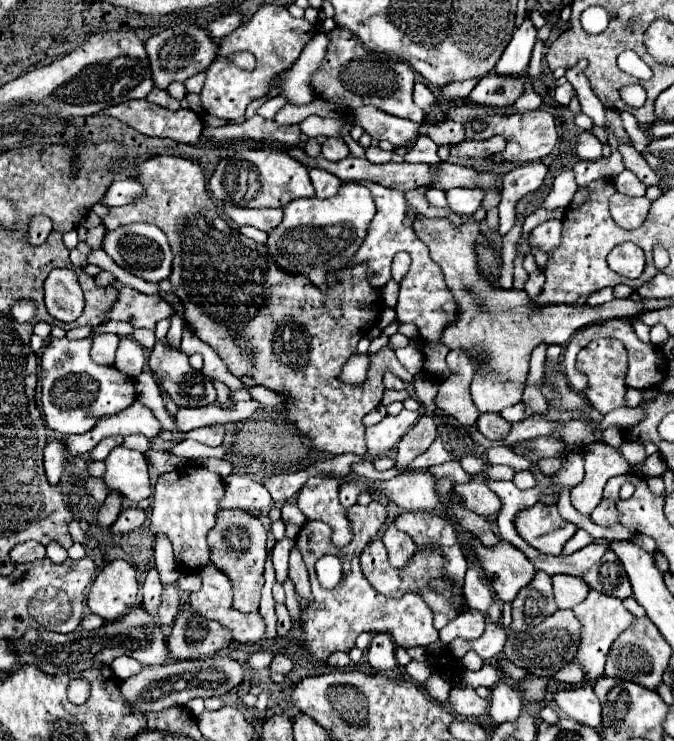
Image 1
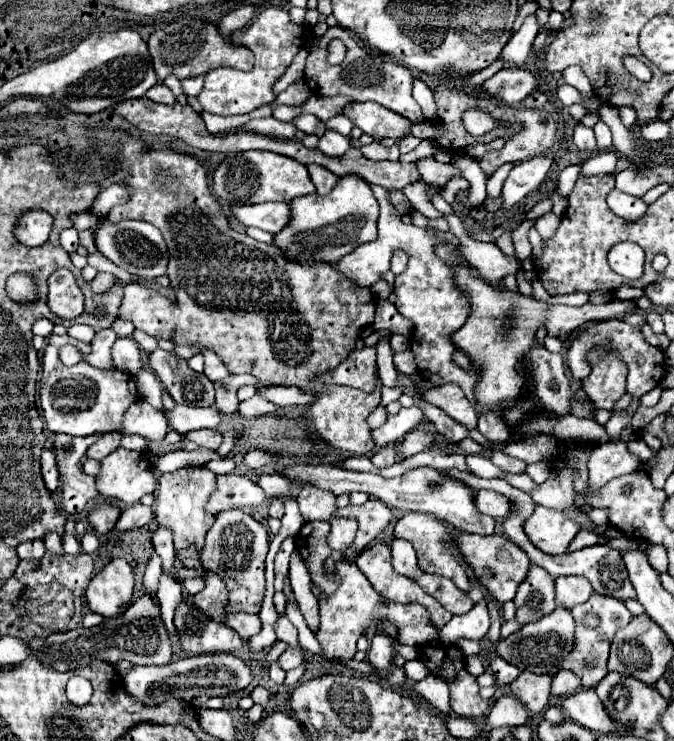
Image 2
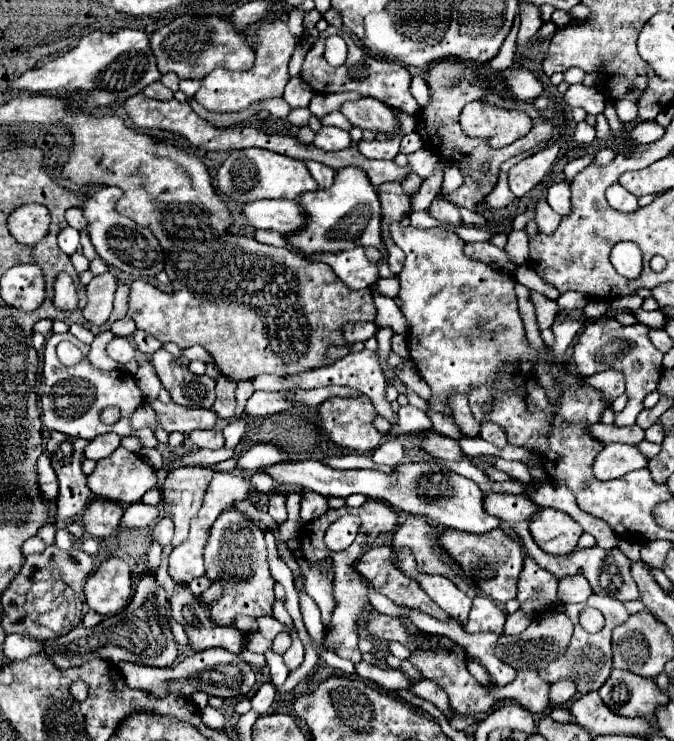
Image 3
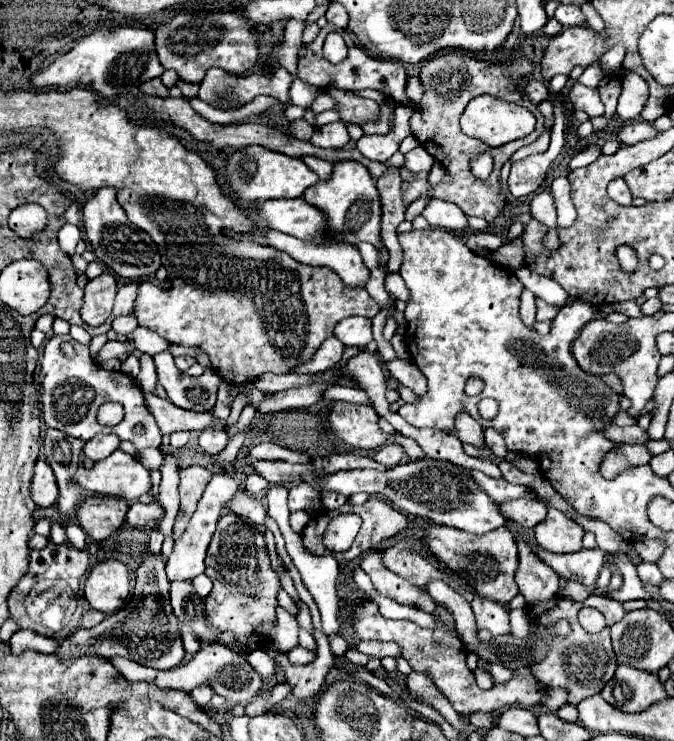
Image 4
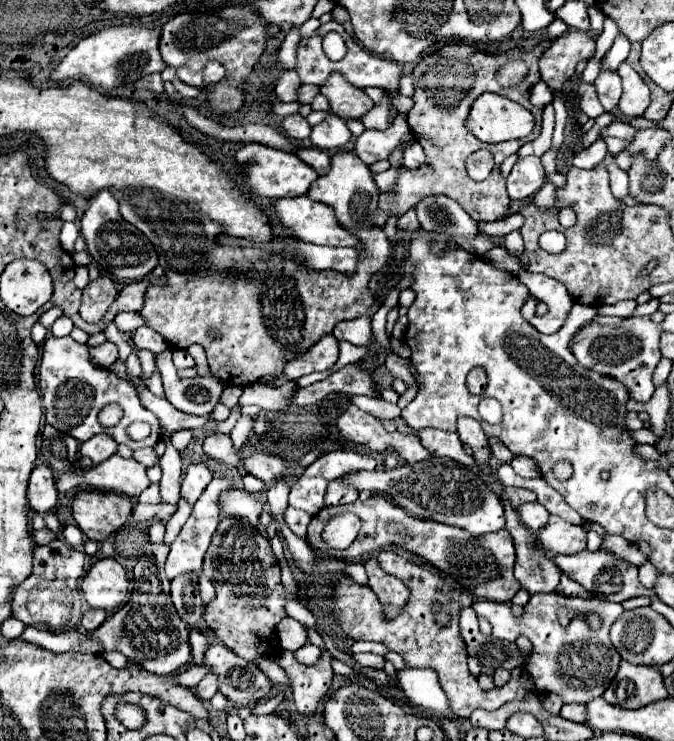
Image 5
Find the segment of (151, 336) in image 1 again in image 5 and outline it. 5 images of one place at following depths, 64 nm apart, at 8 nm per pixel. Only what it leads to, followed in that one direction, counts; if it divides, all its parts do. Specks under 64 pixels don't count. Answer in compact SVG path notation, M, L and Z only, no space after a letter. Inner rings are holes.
M148 326L138 328L138 330L134 332L134 336L132 336L132 342L134 342L134 346L136 346L138 350L150 350L152 354L160 354L160 352L164 352L164 350L170 348L168 342L166 342L158 332L154 332L154 330L148 328Z

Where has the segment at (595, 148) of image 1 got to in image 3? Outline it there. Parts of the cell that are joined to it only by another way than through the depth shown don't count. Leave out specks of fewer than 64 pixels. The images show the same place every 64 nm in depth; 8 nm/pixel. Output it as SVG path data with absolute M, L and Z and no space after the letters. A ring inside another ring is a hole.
M580 122L578 126L576 126L576 132L574 132L574 140L578 142L578 144L582 144L582 146L590 146L592 142L594 142L594 128L592 126L588 126L586 122Z

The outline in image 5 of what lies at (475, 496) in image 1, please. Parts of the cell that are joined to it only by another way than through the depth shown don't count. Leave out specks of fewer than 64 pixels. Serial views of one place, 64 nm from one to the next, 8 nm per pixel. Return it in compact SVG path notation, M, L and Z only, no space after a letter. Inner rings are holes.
M538 502L520 504L520 506L516 508L516 512L518 512L522 524L524 524L528 530L538 530L538 528L542 528L544 524L548 524L548 516L550 516L550 512L548 512L542 504L538 504Z

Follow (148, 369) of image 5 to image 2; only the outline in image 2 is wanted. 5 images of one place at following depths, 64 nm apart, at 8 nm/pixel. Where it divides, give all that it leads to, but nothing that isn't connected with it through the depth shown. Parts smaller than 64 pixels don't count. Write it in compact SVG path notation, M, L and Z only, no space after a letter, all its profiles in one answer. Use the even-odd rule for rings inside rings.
M142 370L136 374L136 384L138 384L138 396L152 404L154 408L162 410L162 386L160 380L150 372L150 370Z

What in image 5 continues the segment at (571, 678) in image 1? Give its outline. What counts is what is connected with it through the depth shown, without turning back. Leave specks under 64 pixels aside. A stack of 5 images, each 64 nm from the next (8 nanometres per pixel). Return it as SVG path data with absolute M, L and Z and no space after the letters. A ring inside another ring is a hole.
M542 694L540 702L542 702L542 708L548 710L550 714L558 714L560 708L562 708L562 704L564 704L558 694Z

